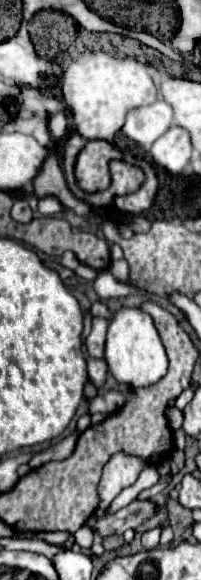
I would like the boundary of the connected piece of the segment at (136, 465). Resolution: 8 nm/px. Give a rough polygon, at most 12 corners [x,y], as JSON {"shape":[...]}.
{"shape":[[114,454],[98,484],[98,510],[132,486],[152,460]]}

